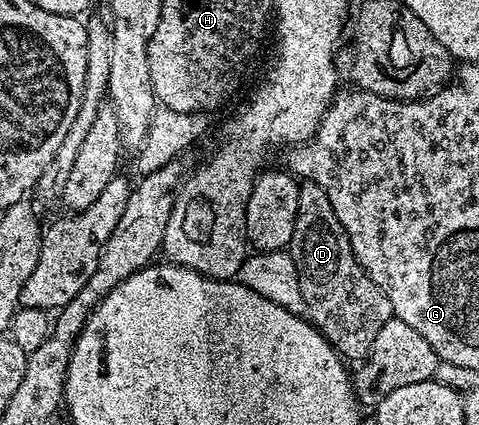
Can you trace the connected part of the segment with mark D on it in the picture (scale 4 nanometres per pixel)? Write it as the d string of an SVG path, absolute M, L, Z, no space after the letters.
M301 180L298 191L298 215L294 219L294 235L290 239L287 252L292 254L294 267L298 271L298 283L302 287L302 299L306 299L307 316L341 358L352 363L359 363L368 356L368 349L374 343L378 331L386 327L393 317L390 299L371 279L358 263L354 251L350 247L350 239L338 223L338 215L334 215L334 207L330 207L330 199L326 199L326 191L318 187L318 183Z

